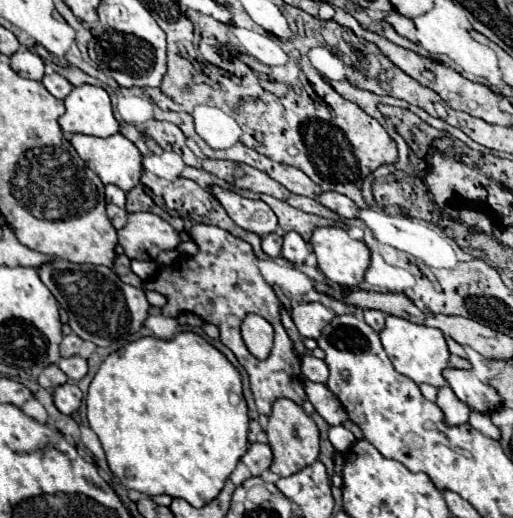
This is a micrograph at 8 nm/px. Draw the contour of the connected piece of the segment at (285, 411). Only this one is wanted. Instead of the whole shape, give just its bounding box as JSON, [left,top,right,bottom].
[266,399,320,477]

